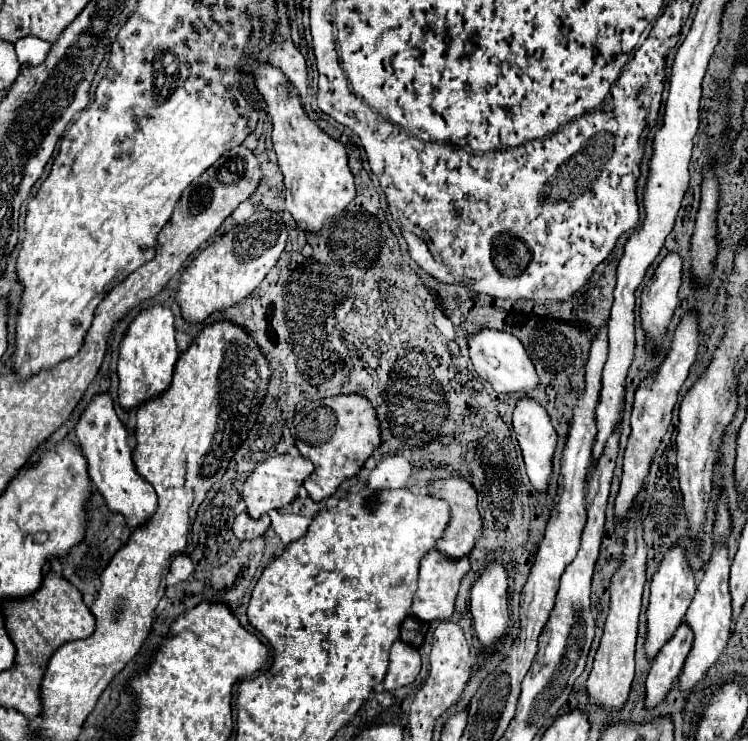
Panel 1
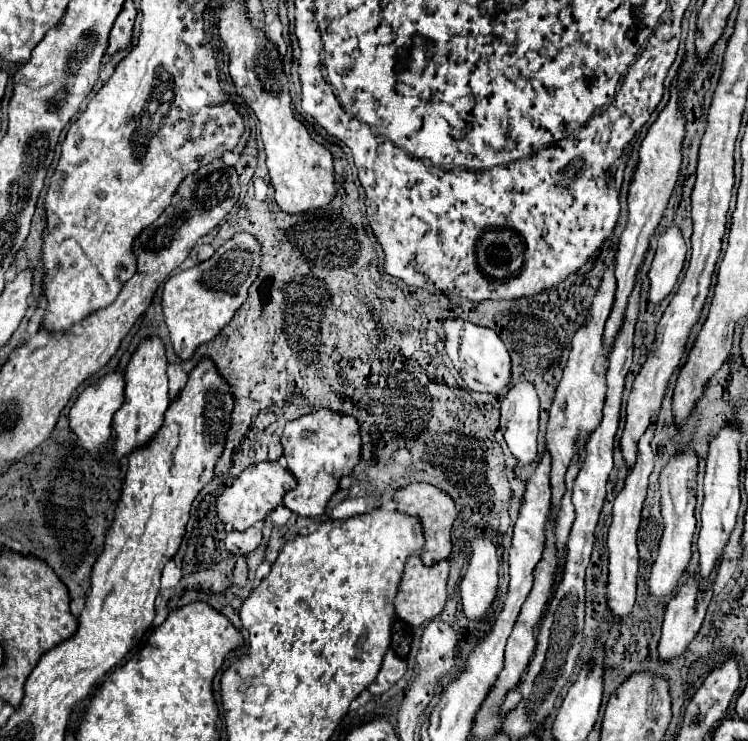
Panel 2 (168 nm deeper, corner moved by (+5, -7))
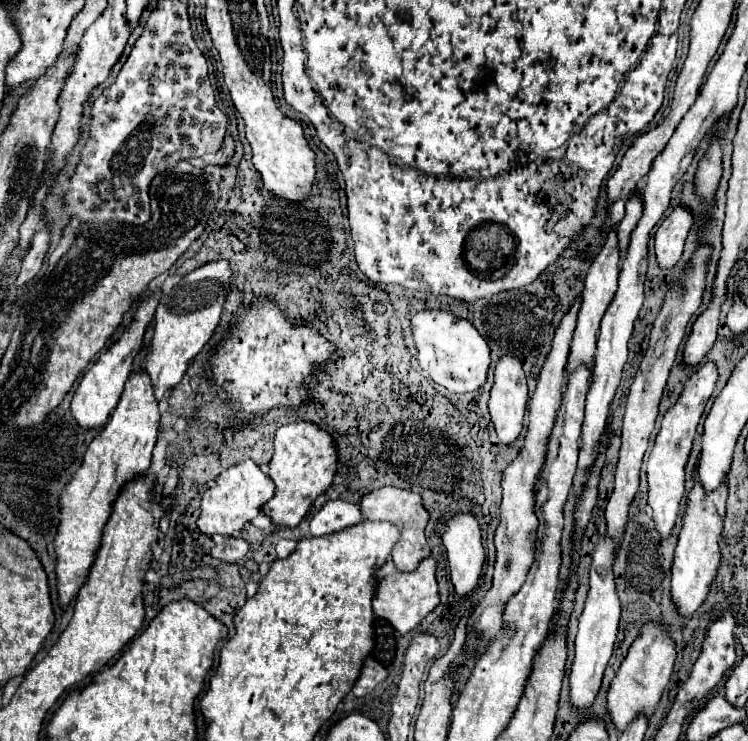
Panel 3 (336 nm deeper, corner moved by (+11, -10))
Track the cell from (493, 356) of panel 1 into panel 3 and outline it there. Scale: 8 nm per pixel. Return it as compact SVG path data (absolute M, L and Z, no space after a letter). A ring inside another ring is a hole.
M422 310L410 318L410 326L416 344L416 362L432 382L450 392L474 392L486 382L490 348L468 320L446 310Z

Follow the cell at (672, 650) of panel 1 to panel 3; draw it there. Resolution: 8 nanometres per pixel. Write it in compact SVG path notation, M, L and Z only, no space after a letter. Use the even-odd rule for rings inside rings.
M698 466L694 470L694 486L686 494L686 512L684 524L678 534L678 546L672 564L672 600L680 612L680 616L690 618L694 610L704 602L712 580L716 578L716 570L720 564L718 536L722 532L724 514L726 514L726 498L728 498L728 482L724 480L720 488L706 492L702 480L698 476Z

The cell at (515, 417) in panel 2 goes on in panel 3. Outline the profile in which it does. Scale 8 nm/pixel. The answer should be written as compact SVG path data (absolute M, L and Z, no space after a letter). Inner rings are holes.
M504 354L494 368L494 386L490 390L490 414L496 434L510 444L522 430L526 416L528 388L522 362L516 356Z

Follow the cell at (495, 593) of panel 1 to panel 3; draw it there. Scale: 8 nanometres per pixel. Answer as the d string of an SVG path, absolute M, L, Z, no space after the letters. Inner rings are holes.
M470 512L454 514L442 532L442 544L446 548L450 580L456 594L466 596L478 586L478 578L484 566L482 532L476 518Z

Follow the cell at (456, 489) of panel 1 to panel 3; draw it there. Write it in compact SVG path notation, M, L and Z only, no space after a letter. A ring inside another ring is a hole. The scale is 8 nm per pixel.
M380 488L372 490L362 496L360 500L360 510L362 510L362 520L374 520L374 522L390 522L400 530L400 538L396 546L392 548L392 562L398 570L402 572L412 572L416 564L424 558L430 556L430 546L424 536L424 528L428 524L428 512L422 506L422 498L410 490L400 490L400 488Z

